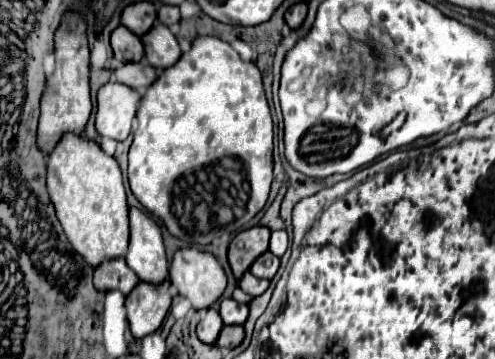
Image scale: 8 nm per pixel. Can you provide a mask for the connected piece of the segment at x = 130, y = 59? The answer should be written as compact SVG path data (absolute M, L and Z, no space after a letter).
M122 25L112 33L110 43L114 49L114 57L120 63L138 63L144 57L144 45L140 37Z

